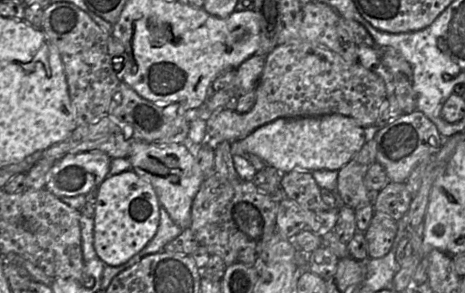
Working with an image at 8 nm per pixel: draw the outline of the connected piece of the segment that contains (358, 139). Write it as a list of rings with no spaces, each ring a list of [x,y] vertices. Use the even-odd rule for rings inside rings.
[[[330,114],[315,117],[278,118],[260,126],[246,138],[231,143],[231,149],[242,156],[244,153],[254,154],[271,166],[285,174],[291,171],[340,170],[362,148],[366,142],[366,129],[349,116]]]

